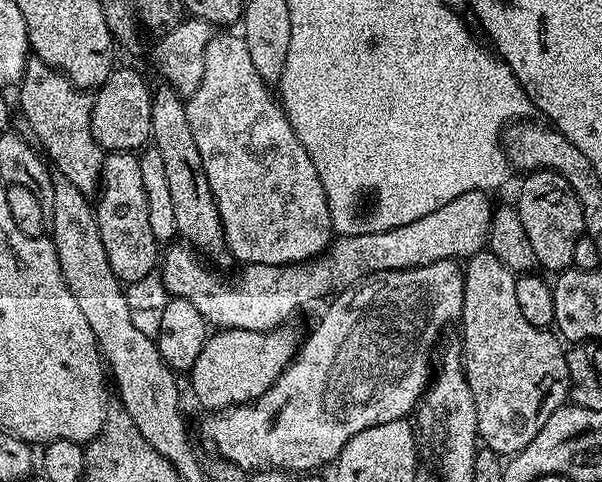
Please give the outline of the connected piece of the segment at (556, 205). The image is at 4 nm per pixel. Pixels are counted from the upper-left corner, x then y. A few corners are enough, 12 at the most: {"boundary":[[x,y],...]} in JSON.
{"boundary":[[533,169],[514,204],[537,266],[573,268],[582,203],[562,175]]}

